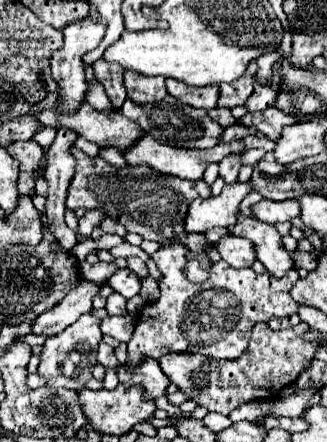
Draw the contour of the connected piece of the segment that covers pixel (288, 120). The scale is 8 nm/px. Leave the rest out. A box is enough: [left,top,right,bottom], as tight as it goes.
[239,107,297,141]

